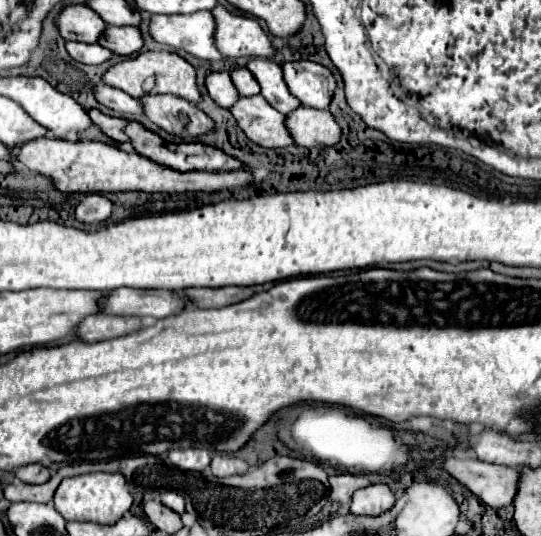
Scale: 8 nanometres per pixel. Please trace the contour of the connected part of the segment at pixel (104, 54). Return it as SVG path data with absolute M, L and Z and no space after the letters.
M66 42L68 54L82 64L102 64L114 58L114 52L100 44L82 44L82 42Z

